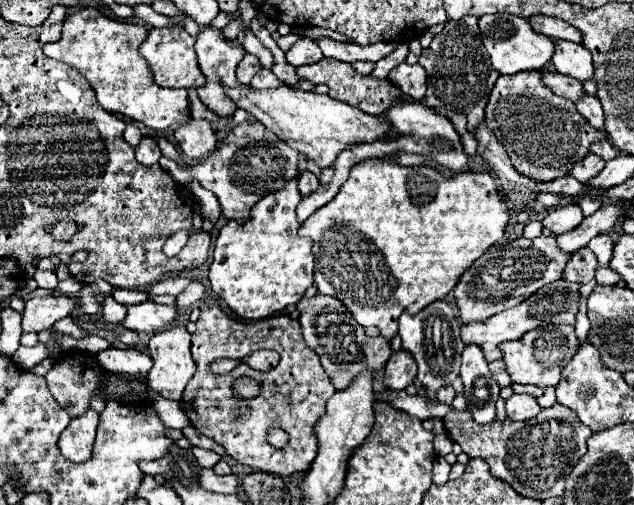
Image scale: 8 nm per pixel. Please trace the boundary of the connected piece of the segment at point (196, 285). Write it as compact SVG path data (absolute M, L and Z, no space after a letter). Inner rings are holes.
M195 280L195 282L191 282L191 284L175 298L175 306L177 306L177 308L191 308L191 306L195 306L195 304L201 300L203 292L205 292L203 284Z

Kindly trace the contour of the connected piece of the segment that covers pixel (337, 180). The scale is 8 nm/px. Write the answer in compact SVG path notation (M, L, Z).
M403 102L403 104L397 104L395 108L387 110L387 118L391 120L391 124L395 128L395 136L387 136L387 140L377 140L375 144L357 144L355 148L349 148L347 152L341 152L337 156L337 160L335 160L335 176L333 176L333 180L329 184L325 184L325 186L317 188L311 196L305 196L299 202L299 206L297 206L297 220L299 222L305 222L315 210L319 210L329 200L333 200L337 196L341 184L349 178L351 168L357 162L365 160L365 158L387 156L387 154L403 150L403 152L417 152L417 154L423 154L423 156L431 156L435 162L439 162L441 166L451 168L451 170L463 170L467 166L469 156L463 152L463 144L459 140L459 134L455 132L455 128L451 126L451 122L445 116L435 114L431 108L425 108L419 102Z

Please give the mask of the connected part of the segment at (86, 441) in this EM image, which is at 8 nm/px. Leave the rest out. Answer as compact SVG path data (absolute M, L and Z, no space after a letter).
M87 410L83 416L71 420L71 424L59 436L59 450L71 462L85 462L91 458L95 430L97 430L99 414L95 410Z

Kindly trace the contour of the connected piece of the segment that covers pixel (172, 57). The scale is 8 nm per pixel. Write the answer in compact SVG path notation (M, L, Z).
M167 26L167 28L151 28L147 40L141 44L139 54L149 62L155 82L165 88L199 88L205 84L203 74L197 66L195 54L195 38L185 32L183 26Z

